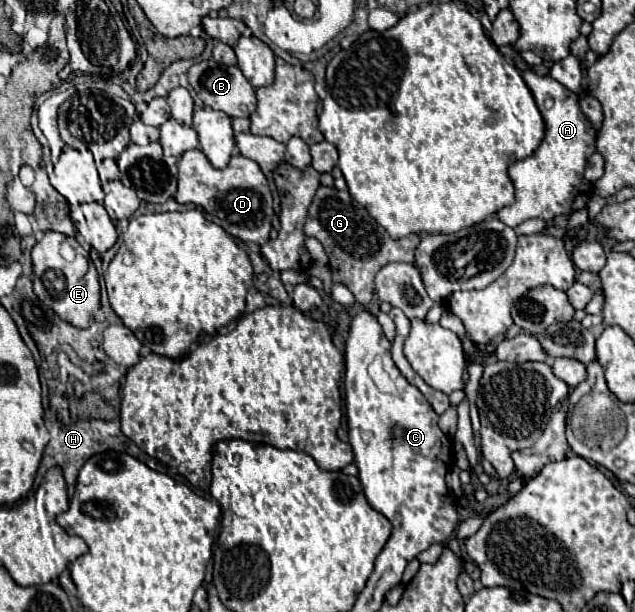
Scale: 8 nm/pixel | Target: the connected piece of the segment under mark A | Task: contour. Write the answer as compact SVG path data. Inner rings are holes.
M524 71L522 77L534 95L536 107L544 117L546 135L532 155L512 163L508 169L508 175L516 187L516 201L496 213L498 219L508 227L516 227L528 219L552 221L554 217L572 215L574 211L586 207L592 185L584 179L582 173L586 167L586 159L596 151L596 129L580 111L576 93L566 89L550 75Z

